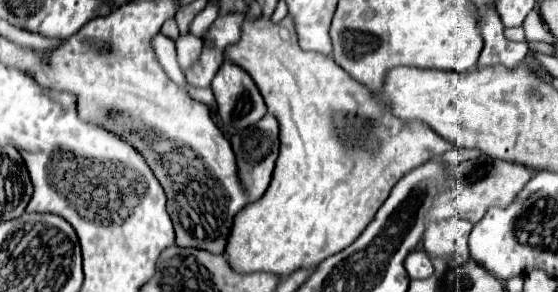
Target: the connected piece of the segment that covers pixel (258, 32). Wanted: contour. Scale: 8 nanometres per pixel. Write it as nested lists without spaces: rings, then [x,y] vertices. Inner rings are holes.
[[[247,16],[247,22],[243,24],[243,38],[237,44],[231,44],[229,50],[225,50],[227,60],[235,62],[237,66],[241,66],[243,70],[247,70],[251,74],[251,78],[255,80],[255,84],[259,86],[259,90],[263,92],[263,98],[267,102],[267,112],[273,114],[279,122],[279,134],[281,134],[281,154],[277,158],[277,166],[273,172],[273,180],[267,188],[267,192],[263,194],[261,200],[247,204],[235,218],[235,226],[231,228],[231,242],[227,242],[227,260],[231,262],[233,270],[239,272],[273,272],[279,276],[289,276],[291,272],[299,270],[299,268],[315,268],[319,262],[323,262],[325,258],[329,258],[331,254],[337,254],[339,250],[347,248],[367,226],[367,222],[371,222],[371,218],[375,216],[375,212],[381,208],[381,204],[387,200],[391,188],[413,168],[429,162],[435,156],[445,154],[447,150],[451,150],[451,142],[447,142],[445,138],[441,138],[439,134],[435,134],[429,126],[419,126],[415,124],[401,124],[397,118],[391,118],[391,114],[387,114],[385,110],[379,110],[379,104],[375,102],[375,96],[359,82],[355,82],[349,74],[345,74],[329,56],[317,54],[317,52],[305,52],[299,48],[297,44],[297,34],[295,28],[291,26],[291,16],[287,16],[283,22],[279,24],[271,24],[271,20],[259,18],[259,20],[251,20]]]

